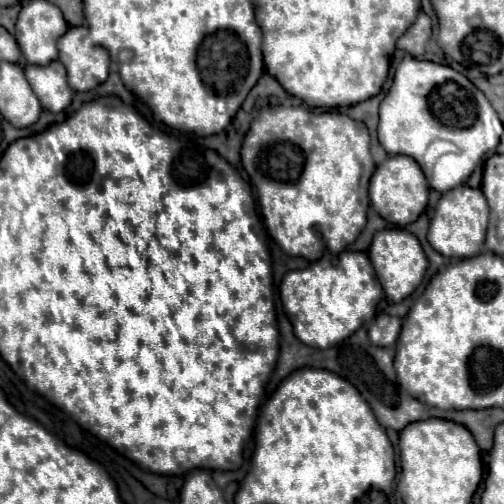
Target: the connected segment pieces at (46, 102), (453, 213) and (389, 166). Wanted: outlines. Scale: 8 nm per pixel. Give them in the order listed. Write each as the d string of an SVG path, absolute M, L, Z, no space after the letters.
M58 60L48 66L28 64L24 66L24 74L32 84L32 90L36 92L44 110L58 114L70 106L72 90L68 88L66 68Z
M462 184L460 188L452 188L446 192L434 210L434 218L428 230L428 242L438 250L442 256L448 258L468 258L480 254L486 238L488 228L488 202L480 188L470 188Z
M390 156L376 168L376 172L370 180L368 192L370 192L372 208L384 220L406 226L406 224L414 222L424 212L424 208L428 204L430 188L428 188L428 182L424 178L424 172L416 164L416 160L412 160L410 156Z

